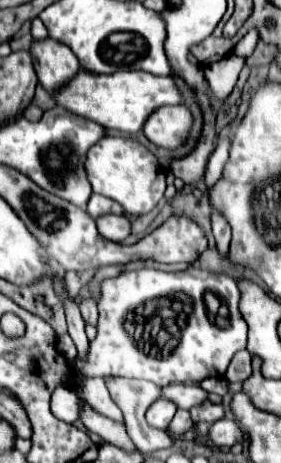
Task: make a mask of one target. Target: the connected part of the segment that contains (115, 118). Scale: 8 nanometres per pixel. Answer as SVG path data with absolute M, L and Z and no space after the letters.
M81 70L59 96L53 96L59 106L75 112L77 116L89 118L101 124L107 130L123 132L123 134L137 134L143 130L147 118L161 106L175 106L183 104L185 98L177 88L171 76L155 76L143 70L129 70L117 74L91 74Z

